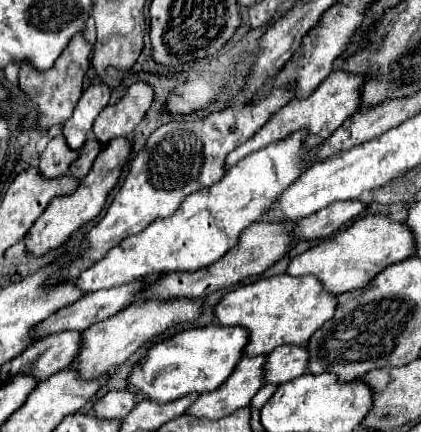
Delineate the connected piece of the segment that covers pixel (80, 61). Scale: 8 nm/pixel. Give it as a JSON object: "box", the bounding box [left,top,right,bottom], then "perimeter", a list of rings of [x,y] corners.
{"box":[19,32,93,134],"perimeter":[[[79,32],[79,34],[73,36],[69,46],[57,58],[53,68],[49,68],[47,72],[33,70],[31,66],[25,66],[25,64],[19,66],[19,90],[25,92],[29,96],[29,100],[37,106],[37,112],[39,112],[37,130],[39,132],[47,134],[51,126],[65,124],[65,120],[71,118],[73,108],[79,102],[81,92],[83,92],[83,76],[85,76],[85,72],[89,68],[91,50],[93,50],[93,46],[87,44],[85,38],[83,38],[83,32]]]}

